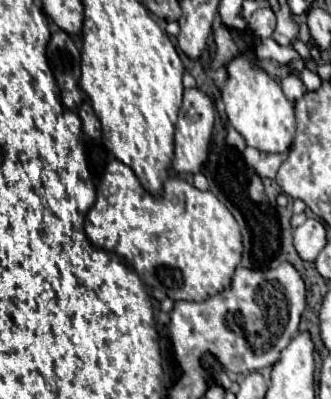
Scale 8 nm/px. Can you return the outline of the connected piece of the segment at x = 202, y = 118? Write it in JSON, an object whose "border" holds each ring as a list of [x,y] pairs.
{"border":[[[187,90],[185,98],[183,98],[183,106],[179,110],[179,120],[177,120],[177,126],[175,126],[175,154],[173,154],[171,168],[177,174],[185,174],[185,172],[197,174],[199,172],[201,164],[207,160],[207,154],[209,154],[213,124],[215,124],[213,100],[199,90]]]}

